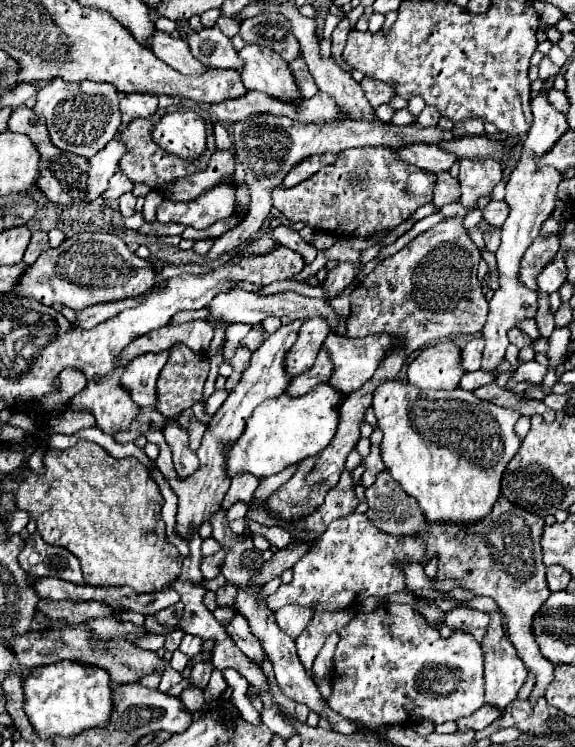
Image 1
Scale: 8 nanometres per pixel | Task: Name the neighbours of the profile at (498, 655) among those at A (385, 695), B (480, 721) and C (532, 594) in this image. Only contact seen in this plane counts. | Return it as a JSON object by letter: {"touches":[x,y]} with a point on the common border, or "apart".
{"A":{"touches":[483,671]},"B":{"touches":[494,706]},"C":{"touches":[517,654]}}

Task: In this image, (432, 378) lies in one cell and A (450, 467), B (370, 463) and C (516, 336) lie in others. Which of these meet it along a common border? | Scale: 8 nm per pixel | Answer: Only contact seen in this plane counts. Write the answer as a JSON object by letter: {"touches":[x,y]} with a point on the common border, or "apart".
{"A":{"touches":[431,389]},"B":"apart","C":"apart"}

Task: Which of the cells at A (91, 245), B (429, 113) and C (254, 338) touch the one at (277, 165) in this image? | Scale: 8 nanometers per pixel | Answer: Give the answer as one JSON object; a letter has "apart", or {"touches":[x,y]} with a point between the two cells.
{"A":"apart","B":{"touches":[425,127]},"C":"apart"}

